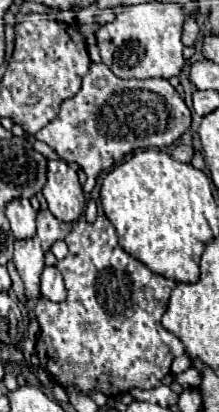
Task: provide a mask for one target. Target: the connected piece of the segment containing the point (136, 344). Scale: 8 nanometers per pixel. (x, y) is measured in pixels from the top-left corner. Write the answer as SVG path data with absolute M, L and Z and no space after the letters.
M98 214L96 222L80 218L66 244L68 256L56 268L64 276L68 298L60 304L40 298L34 310L40 324L36 354L42 366L60 386L76 386L84 394L98 390L118 396L130 388L160 386L162 378L170 374L172 360L186 354L184 344L160 324L176 282L154 274L126 254L104 214Z

